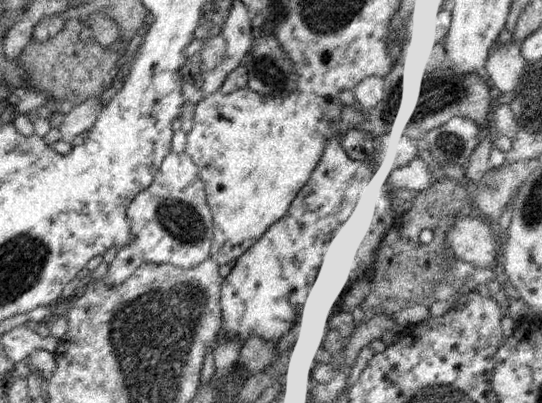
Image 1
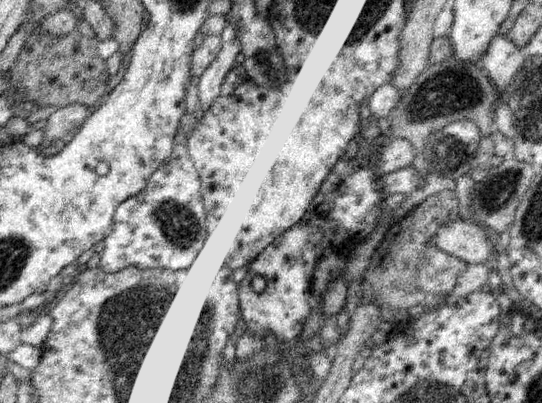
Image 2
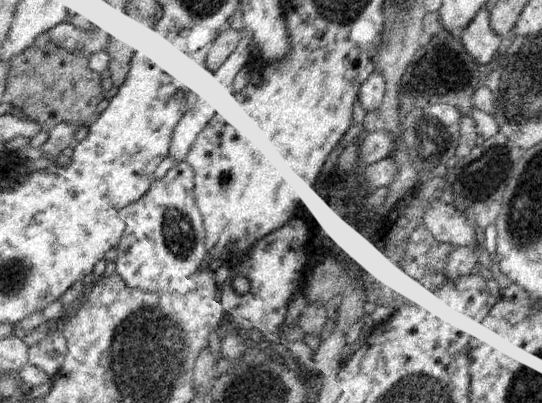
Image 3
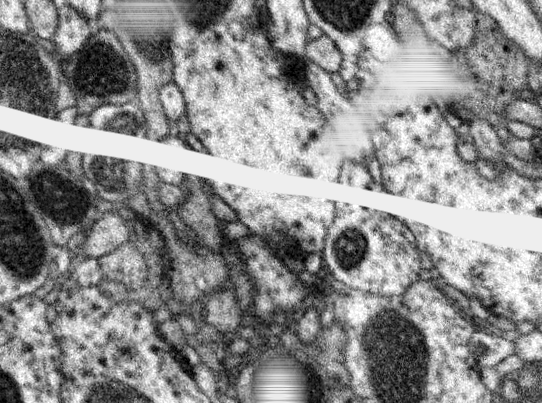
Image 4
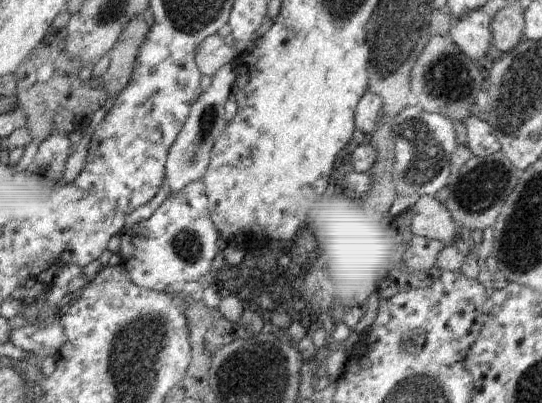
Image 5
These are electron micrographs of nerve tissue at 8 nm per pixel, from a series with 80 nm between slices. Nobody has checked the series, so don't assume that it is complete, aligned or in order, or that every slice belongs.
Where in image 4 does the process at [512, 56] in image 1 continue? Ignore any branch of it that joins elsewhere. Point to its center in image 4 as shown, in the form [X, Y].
[72, 31]

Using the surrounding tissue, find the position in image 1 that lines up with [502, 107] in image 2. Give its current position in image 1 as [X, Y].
[499, 104]

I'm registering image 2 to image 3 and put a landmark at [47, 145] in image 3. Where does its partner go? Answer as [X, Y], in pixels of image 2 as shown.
[41, 134]

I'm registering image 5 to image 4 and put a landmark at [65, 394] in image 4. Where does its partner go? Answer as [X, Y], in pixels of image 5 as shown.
[470, 388]

